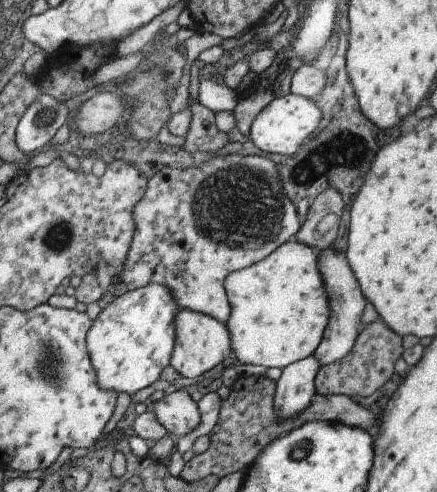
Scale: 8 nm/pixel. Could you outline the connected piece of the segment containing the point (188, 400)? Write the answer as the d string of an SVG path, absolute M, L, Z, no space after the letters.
M188 389L165 395L155 404L155 411L174 437L188 436L202 424L201 406Z

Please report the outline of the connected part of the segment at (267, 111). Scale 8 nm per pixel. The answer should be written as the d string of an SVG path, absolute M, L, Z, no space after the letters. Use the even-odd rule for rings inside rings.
M294 93L274 99L258 116L254 122L251 139L260 149L268 152L273 157L282 157L298 153L306 144L306 140L318 130L322 122L322 112L313 99Z

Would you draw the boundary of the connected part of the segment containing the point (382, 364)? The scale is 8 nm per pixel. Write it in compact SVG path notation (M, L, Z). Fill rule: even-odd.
M377 320L360 330L352 350L334 364L324 364L317 370L315 376L315 392L324 395L346 395L368 397L384 386L394 374L396 360L404 352L402 338L392 332L385 322Z

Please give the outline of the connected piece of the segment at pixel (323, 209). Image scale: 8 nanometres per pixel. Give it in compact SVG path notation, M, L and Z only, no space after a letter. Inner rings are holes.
M326 190L316 196L309 206L305 224L296 240L326 250L338 236L340 218L344 214L344 202L336 190Z

